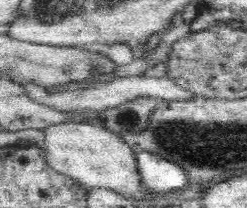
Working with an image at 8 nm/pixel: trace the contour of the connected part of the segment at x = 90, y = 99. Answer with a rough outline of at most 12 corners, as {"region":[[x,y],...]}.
{"region":[[119,77],[57,93],[22,83],[34,102],[67,113],[105,111],[128,100],[194,99],[168,77]]}

